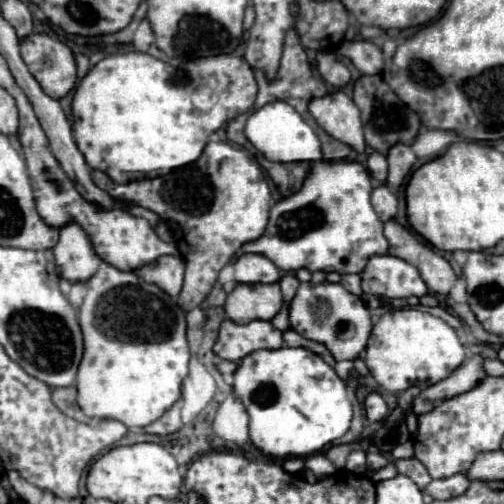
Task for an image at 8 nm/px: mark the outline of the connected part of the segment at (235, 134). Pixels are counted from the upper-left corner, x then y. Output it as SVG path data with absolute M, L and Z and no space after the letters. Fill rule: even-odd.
M242 113L236 119L230 119L226 123L226 135L228 135L228 139L232 143L242 145L242 147L246 145L246 137L244 137L244 123L246 123L246 119L248 119L248 113Z

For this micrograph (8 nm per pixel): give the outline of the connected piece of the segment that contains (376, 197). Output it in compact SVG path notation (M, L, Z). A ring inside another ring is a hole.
M386 185L376 187L376 189L370 193L370 201L372 201L372 207L374 207L374 211L378 213L378 217L380 217L382 223L390 221L390 219L396 215L398 201L396 201L394 193L388 191Z

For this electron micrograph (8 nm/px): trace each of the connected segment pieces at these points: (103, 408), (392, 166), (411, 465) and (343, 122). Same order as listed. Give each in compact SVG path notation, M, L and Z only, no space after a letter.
M102 261L96 275L88 279L88 295L80 305L80 327L84 335L84 355L76 375L76 401L84 415L114 419L134 429L150 425L178 401L180 385L188 375L190 363L186 317L160 287L146 283L134 271L120 271Z
M396 143L390 151L388 151L388 185L392 187L400 187L404 177L410 173L414 161L416 161L416 155L412 151L410 145L404 145L404 143Z
M400 459L400 461L394 461L394 465L396 465L398 473L408 475L420 489L424 489L432 481L426 467L418 459Z
M342 89L310 99L308 111L328 135L342 143L348 143L356 153L364 151L366 143L360 111Z

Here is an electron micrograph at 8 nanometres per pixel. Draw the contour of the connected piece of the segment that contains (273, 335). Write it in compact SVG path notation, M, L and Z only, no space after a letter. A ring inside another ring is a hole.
M222 321L218 339L212 351L220 359L228 359L238 363L244 355L258 349L280 349L282 333L272 327L268 321L250 321L246 325L238 325L234 321Z

